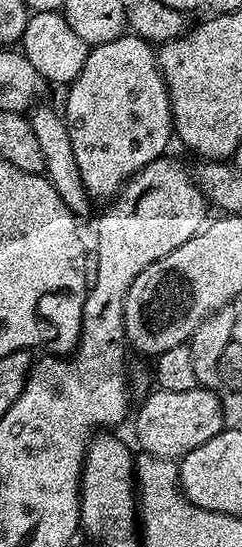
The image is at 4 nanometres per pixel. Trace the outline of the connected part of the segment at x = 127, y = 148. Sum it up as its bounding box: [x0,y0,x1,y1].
[61,35,173,199]

